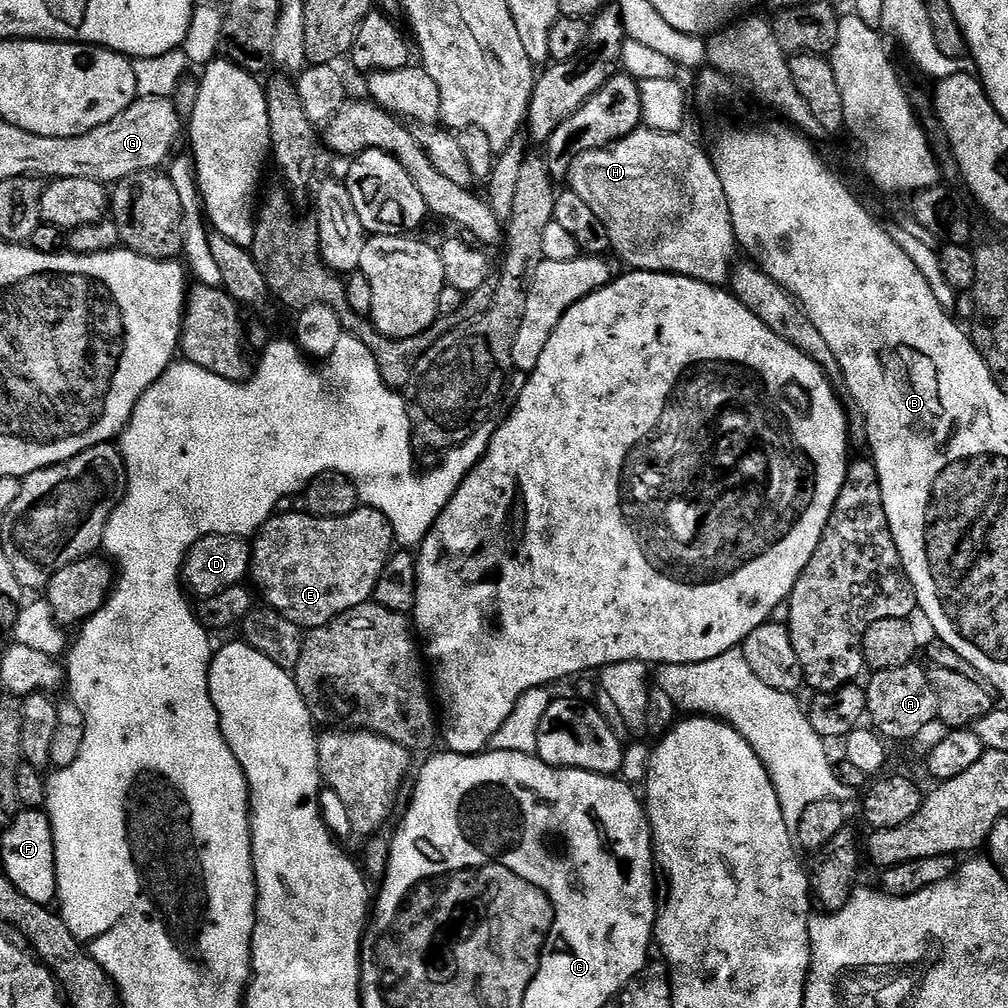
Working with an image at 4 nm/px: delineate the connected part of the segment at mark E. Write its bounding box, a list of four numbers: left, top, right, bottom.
[250,506,394,630]

